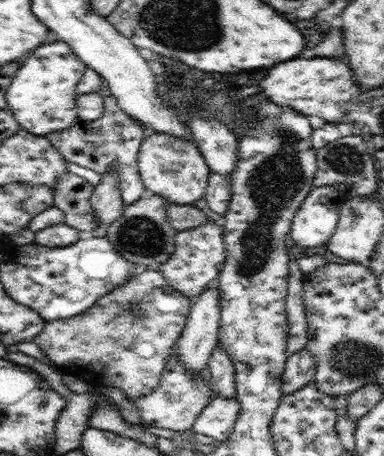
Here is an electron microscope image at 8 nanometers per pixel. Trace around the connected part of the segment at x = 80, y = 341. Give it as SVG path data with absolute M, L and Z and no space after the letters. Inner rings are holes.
M145 268L134 274L128 282L114 288L87 311L71 319L46 321L43 330L34 338L38 347L61 370L83 380L90 387L115 387L125 392L125 396L135 401L160 384L167 359L173 353L177 339L185 328L190 313L189 297L181 294L164 279L158 270Z

